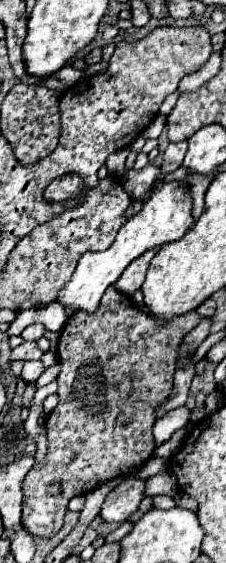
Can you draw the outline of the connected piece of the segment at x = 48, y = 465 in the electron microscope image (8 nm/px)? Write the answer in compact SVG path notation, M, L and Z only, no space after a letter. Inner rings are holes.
M150 249L126 267L116 283L118 290L110 286L94 315L74 313L74 319L70 317L62 329L58 343L58 361L62 365L58 375L60 403L48 415L48 451L22 483L22 525L32 535L56 535L64 525L66 503L72 495L88 493L98 483L144 465L154 451L154 411L170 397L174 359L184 335L202 319L192 311L182 319L174 319L174 323L160 325L134 305L128 295L142 287L156 253L158 249ZM52 483L60 485L60 497L46 495Z

